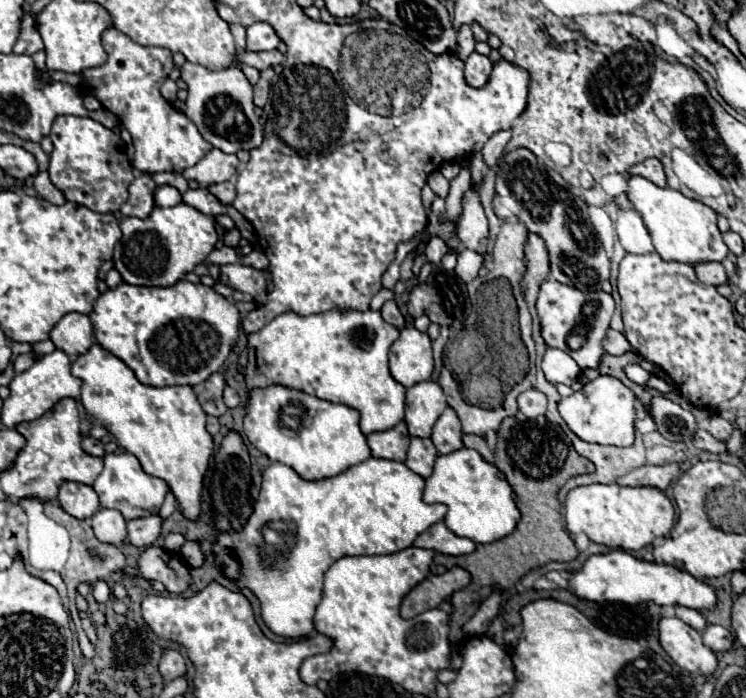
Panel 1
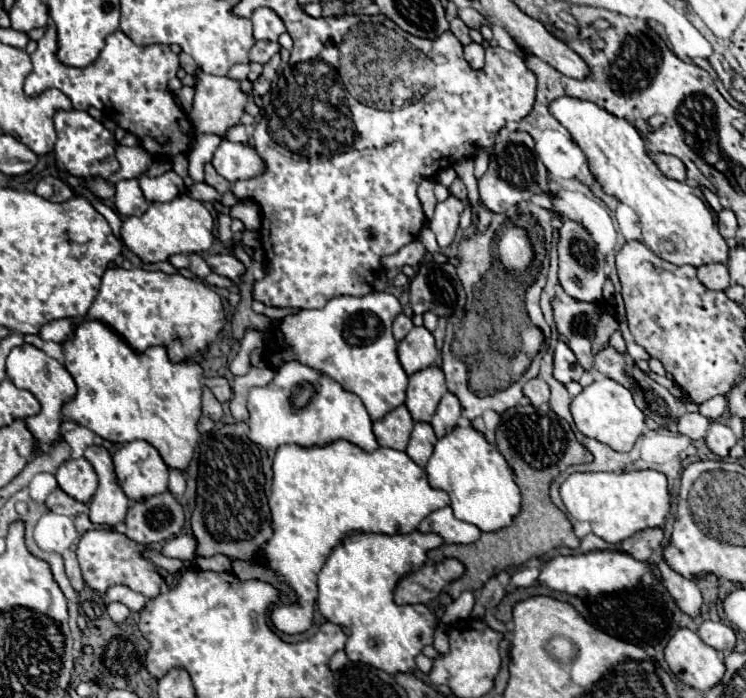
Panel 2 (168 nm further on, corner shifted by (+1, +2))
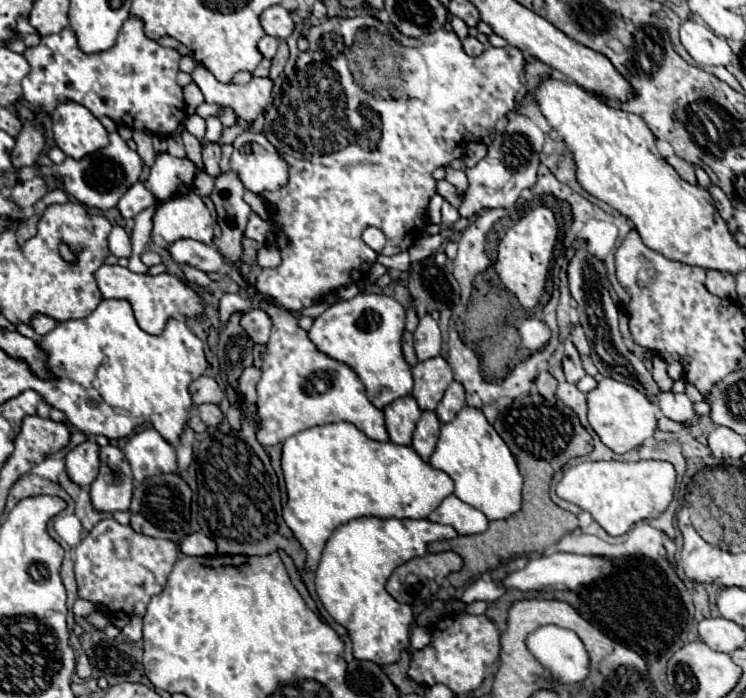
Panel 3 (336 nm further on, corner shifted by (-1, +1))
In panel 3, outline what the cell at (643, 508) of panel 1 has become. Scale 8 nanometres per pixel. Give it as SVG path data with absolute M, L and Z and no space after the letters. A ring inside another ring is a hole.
M587 461L565 471L557 485L557 495L589 511L591 517L609 533L623 535L633 523L659 517L675 491L675 469L665 461Z

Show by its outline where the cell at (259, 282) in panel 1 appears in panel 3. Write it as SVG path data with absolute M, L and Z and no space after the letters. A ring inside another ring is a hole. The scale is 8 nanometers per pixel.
M179 239L177 243L173 243L173 247L169 247L169 253L177 263L193 265L205 273L221 271L225 263L223 255L215 247L197 243L193 239Z

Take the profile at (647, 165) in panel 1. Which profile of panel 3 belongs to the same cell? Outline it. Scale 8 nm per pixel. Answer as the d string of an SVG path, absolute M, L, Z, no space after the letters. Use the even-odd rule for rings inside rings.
M673 155L673 157L667 157L667 163L669 163L685 181L689 181L689 183L693 183L693 185L697 183L697 181L695 181L695 169L693 169L685 159Z

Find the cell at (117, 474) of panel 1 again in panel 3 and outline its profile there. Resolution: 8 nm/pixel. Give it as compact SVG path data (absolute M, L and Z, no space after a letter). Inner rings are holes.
M151 427L129 437L123 453L133 469L133 477L137 481L145 481L155 475L175 473L177 457L175 447L169 445L157 431Z

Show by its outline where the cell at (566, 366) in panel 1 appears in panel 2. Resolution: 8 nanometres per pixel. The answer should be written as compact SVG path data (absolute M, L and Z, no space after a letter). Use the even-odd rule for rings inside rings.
M559 340L557 342L557 348L555 348L555 370L553 370L553 376L561 382L561 384L567 384L567 382L573 382L573 380L579 380L583 376L583 368L579 366L575 354L571 352L571 348Z

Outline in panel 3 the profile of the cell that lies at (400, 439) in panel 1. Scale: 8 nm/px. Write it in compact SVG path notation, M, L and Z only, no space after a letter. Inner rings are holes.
M411 395L395 399L383 409L383 413L385 413L385 427L389 433L389 441L395 445L409 445L417 419L421 417L417 401Z

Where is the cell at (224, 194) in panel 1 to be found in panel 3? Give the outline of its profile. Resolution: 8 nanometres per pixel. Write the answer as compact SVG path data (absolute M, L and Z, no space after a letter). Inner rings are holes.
M205 145L203 147L203 165L205 165L205 173L213 179L219 177L219 159L221 159L221 149L219 145Z

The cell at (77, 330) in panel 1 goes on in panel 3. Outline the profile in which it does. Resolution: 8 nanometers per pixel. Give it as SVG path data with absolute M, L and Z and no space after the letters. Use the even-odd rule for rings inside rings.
M35 315L35 317L31 319L31 327L33 327L35 333L41 335L41 337L47 335L49 331L53 331L55 325L57 325L57 321L51 319L51 317L47 317L47 315Z

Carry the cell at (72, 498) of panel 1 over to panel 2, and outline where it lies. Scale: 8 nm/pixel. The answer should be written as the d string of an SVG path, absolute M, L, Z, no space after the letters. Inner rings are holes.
M85 458L65 460L55 476L59 486L79 502L89 502L97 490L97 474Z

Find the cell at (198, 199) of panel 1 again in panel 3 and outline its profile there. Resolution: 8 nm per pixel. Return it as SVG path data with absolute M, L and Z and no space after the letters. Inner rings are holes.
M201 171L199 177L193 181L193 191L201 197L207 197L213 191L213 179L205 171Z

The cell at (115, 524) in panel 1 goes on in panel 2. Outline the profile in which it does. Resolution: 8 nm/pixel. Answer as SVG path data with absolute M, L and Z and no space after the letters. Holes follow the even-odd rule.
M89 446L85 448L85 458L99 474L99 488L89 502L91 522L107 526L123 522L129 508L129 498L123 494L123 490L119 490L119 482L115 482L115 466L109 450L103 446Z

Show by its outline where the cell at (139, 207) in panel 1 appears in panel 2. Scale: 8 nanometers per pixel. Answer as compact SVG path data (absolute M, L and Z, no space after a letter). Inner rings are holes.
M121 180L117 184L115 208L121 216L141 216L141 214L145 214L145 210L149 208L149 202L145 200L137 180Z

